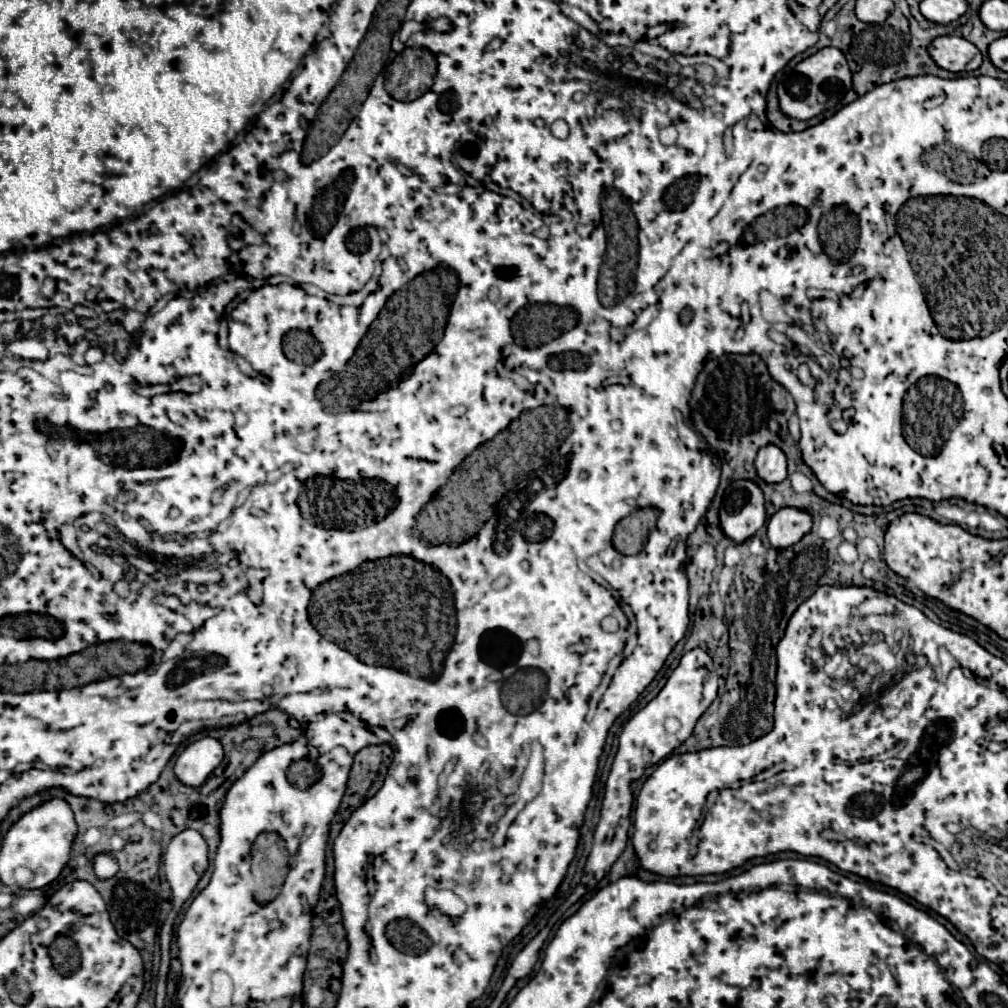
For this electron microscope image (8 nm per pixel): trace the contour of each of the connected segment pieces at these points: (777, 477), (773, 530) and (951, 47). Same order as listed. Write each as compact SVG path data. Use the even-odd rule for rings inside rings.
M766 446L760 448L756 460L754 460L756 474L766 482L766 484L776 484L786 478L786 456L778 446Z
M782 508L768 520L768 540L774 550L786 550L802 540L802 536L812 528L812 518L808 512L796 508Z
M940 36L928 46L930 58L936 66L948 72L970 72L982 64L982 54L974 44L958 36Z

